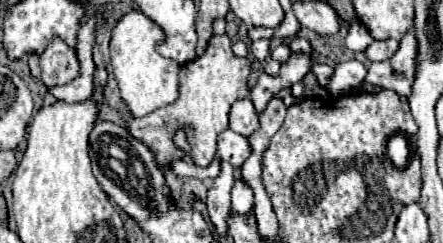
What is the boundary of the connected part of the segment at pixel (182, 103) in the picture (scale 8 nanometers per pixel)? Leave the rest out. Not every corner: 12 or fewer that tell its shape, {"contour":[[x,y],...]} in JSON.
{"contour":[[227,35],[179,71],[179,99],[131,119],[159,167],[207,167],[229,109],[249,95],[251,65]]}

